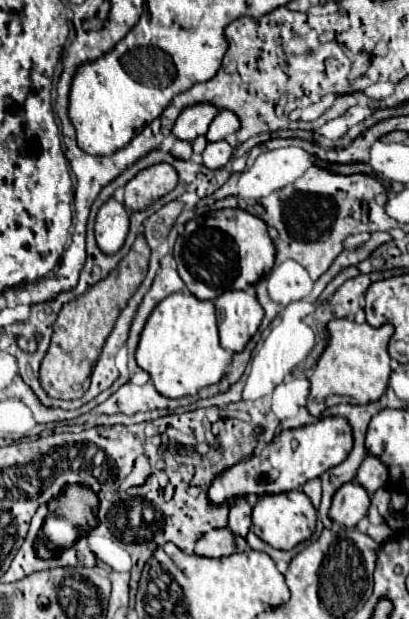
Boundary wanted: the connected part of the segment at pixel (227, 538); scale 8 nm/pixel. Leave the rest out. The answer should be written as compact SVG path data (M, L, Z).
M214 529L212 533L206 533L198 543L194 553L200 557L226 557L232 553L242 553L246 549L246 539L232 537L230 529Z

